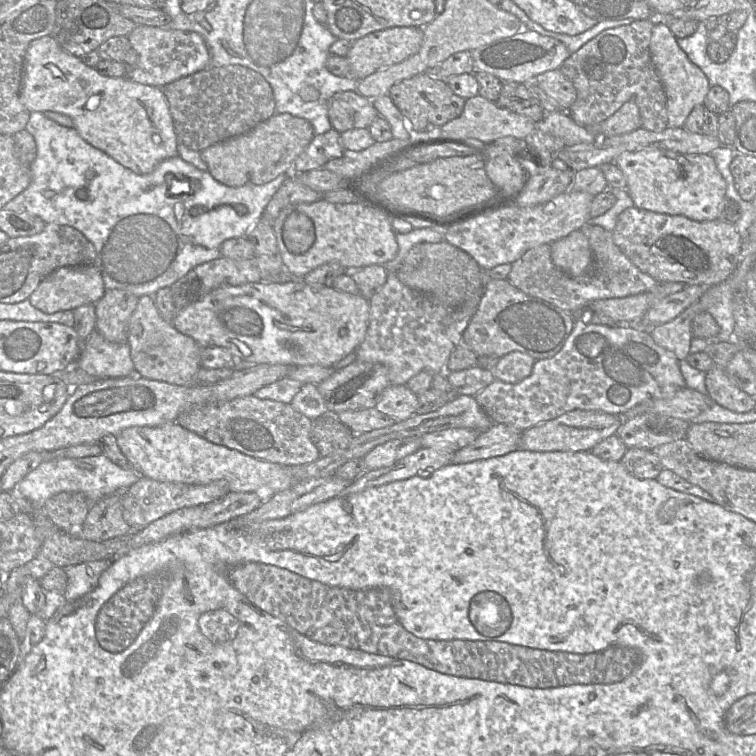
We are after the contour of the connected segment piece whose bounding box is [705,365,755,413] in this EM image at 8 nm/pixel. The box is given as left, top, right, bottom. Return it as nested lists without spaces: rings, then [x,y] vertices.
[[[717,365],[706,372],[705,385],[711,400],[731,411],[748,412],[755,407],[755,397],[737,387]]]

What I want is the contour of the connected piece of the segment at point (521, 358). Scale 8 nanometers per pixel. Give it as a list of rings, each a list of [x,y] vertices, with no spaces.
[[[513,351],[502,356],[491,371],[495,379],[518,383],[531,374],[535,361],[526,353]]]

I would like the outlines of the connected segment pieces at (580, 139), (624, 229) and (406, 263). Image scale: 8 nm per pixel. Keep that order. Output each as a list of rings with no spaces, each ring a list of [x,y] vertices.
[[[566,111],[546,113],[537,127],[544,133],[560,138],[565,146],[575,144],[591,144],[596,140],[596,135],[588,128],[577,124]]]
[[[635,206],[620,213],[612,231],[613,242],[642,272],[658,283],[713,286],[736,269],[742,238],[732,223],[720,219],[695,221],[683,215],[656,213]]]
[[[443,240],[414,245],[401,262],[397,277],[403,285],[427,296],[436,304],[476,312],[485,289],[486,272],[465,251]]]

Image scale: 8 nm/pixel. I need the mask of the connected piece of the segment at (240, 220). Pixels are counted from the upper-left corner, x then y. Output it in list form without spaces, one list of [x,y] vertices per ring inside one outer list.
[[[31,112],[25,129],[27,129],[27,131],[34,137],[36,142],[36,157],[30,165],[31,182],[25,190],[7,202],[3,209],[12,210],[15,212],[27,212],[41,218],[46,224],[57,223],[68,225],[77,229],[94,245],[96,249],[96,259],[94,265],[98,268],[102,275],[105,289],[124,290],[138,298],[144,295],[149,295],[153,296],[154,299],[154,295],[159,289],[171,287],[172,284],[197,265],[220,257],[220,248],[225,240],[246,236],[250,229],[256,225],[258,221],[260,221],[267,204],[287,176],[279,175],[272,181],[262,185],[245,184],[238,187],[227,186],[215,180],[209,173],[207,164],[200,156],[200,151],[191,150],[180,142],[178,143],[177,156],[164,159],[152,172],[139,175],[118,163],[105,152],[90,145],[79,135],[74,127],[61,126],[46,117],[43,112]]]

